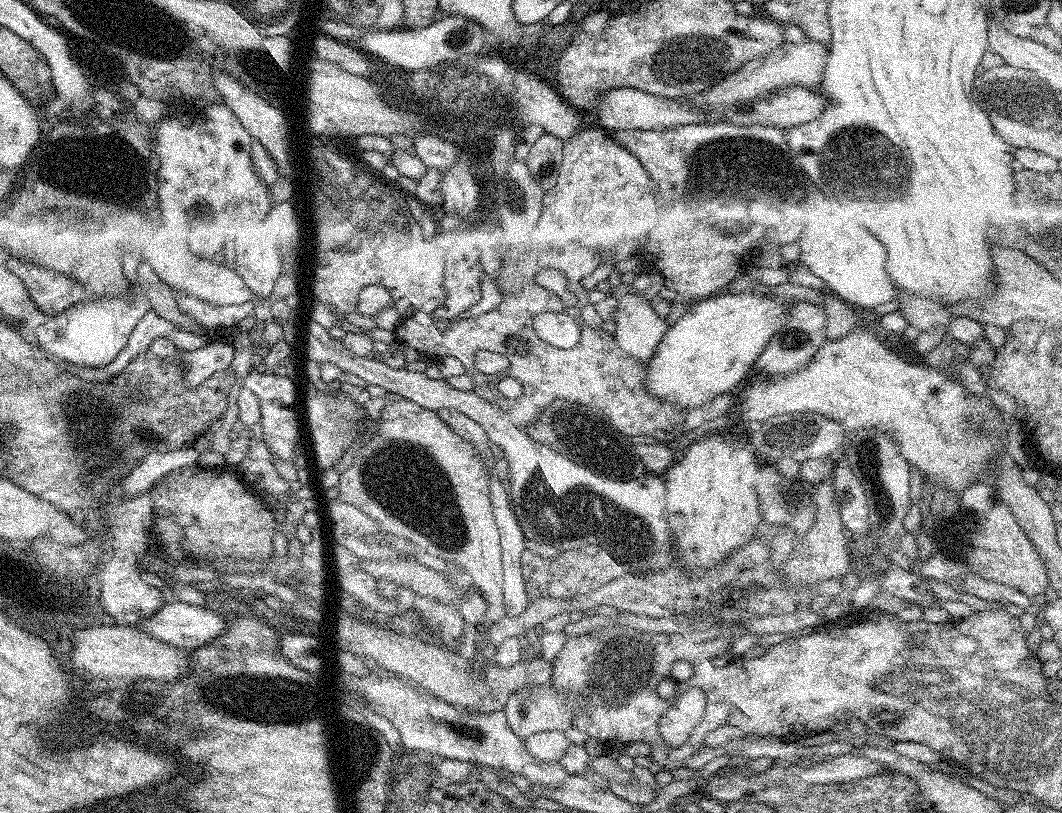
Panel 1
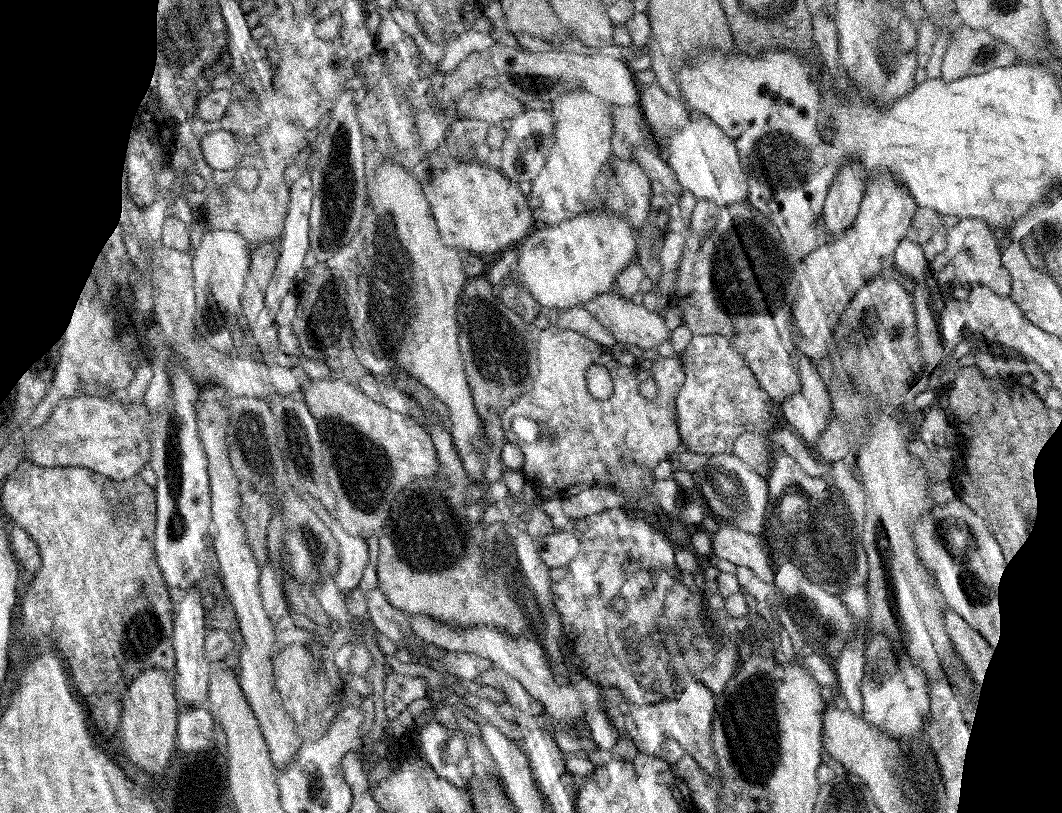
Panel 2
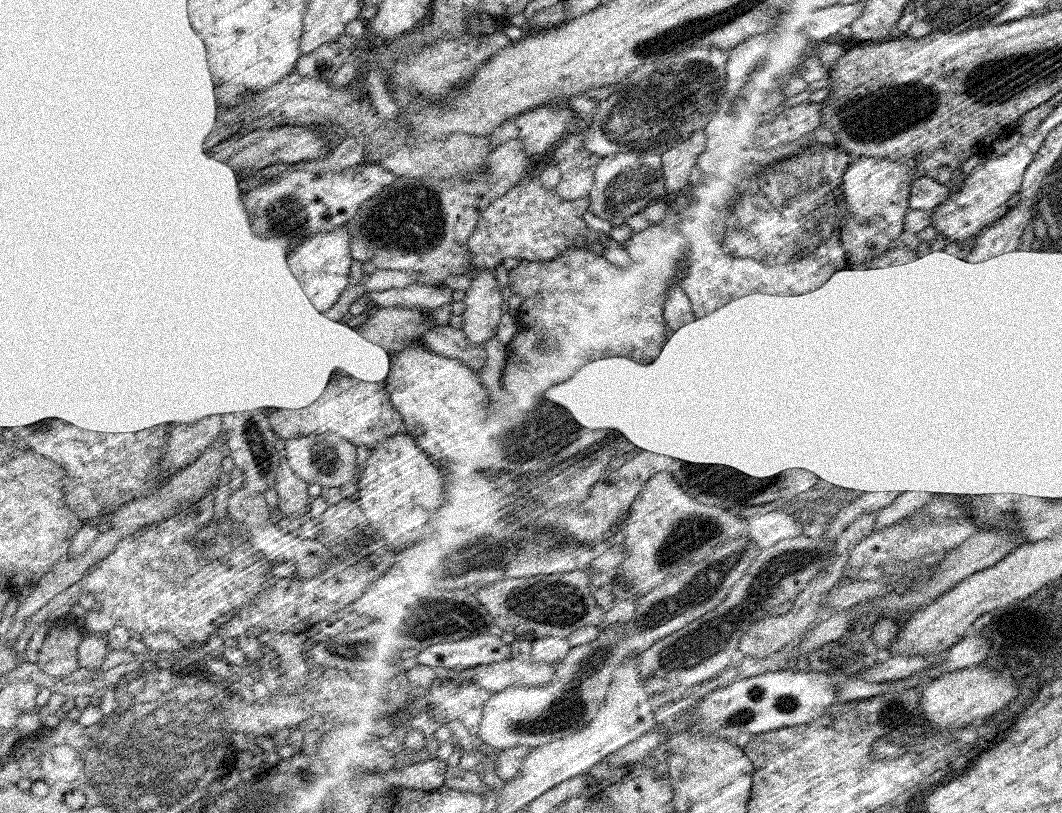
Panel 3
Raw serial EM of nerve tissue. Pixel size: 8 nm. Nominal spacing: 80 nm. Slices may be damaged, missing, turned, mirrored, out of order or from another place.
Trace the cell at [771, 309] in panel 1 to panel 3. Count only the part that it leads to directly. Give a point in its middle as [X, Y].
[444, 401]

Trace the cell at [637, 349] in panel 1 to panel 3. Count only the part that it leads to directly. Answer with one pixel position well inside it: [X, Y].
[484, 303]

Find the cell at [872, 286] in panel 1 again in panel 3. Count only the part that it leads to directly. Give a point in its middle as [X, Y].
[313, 279]

